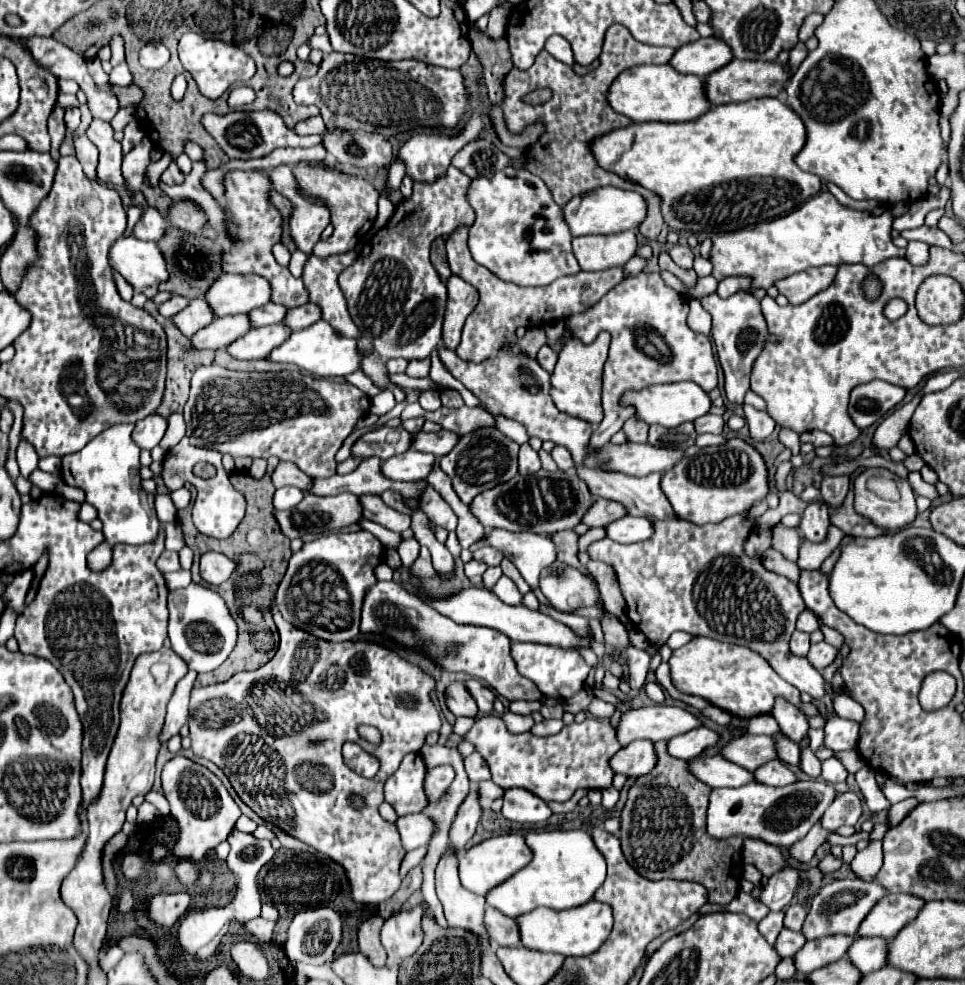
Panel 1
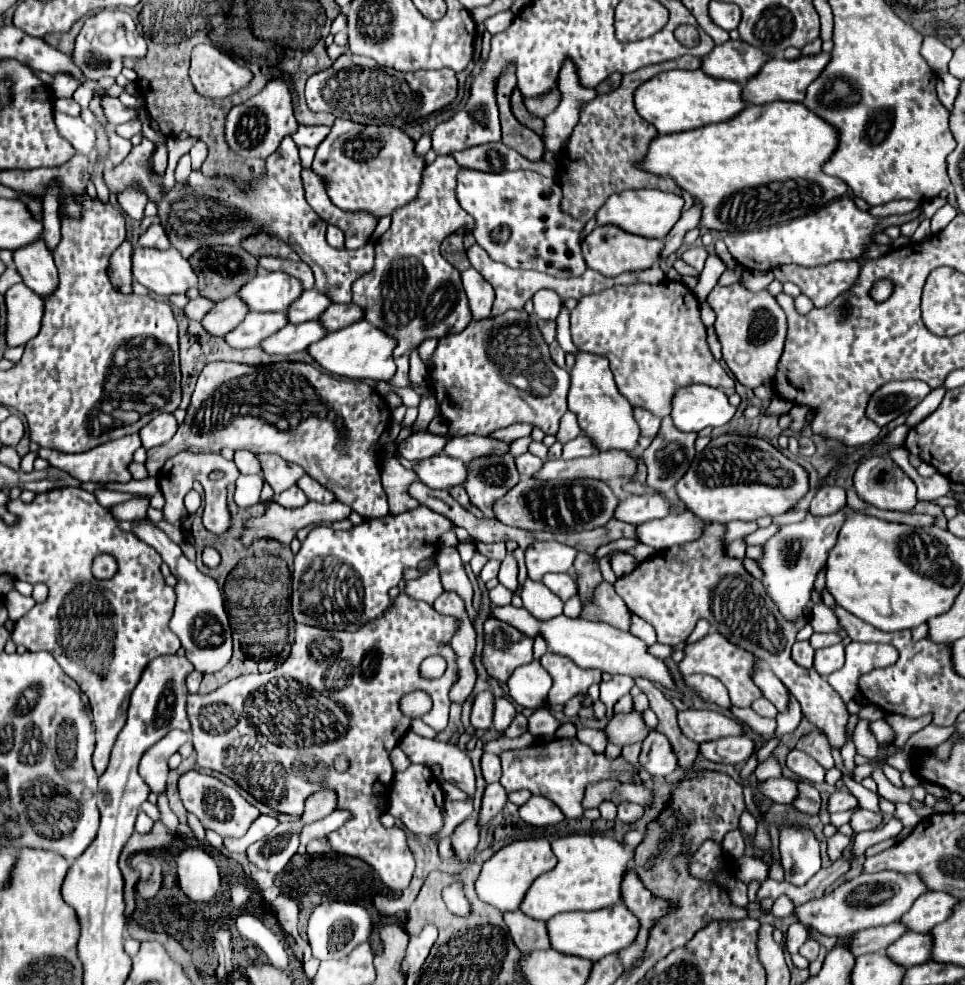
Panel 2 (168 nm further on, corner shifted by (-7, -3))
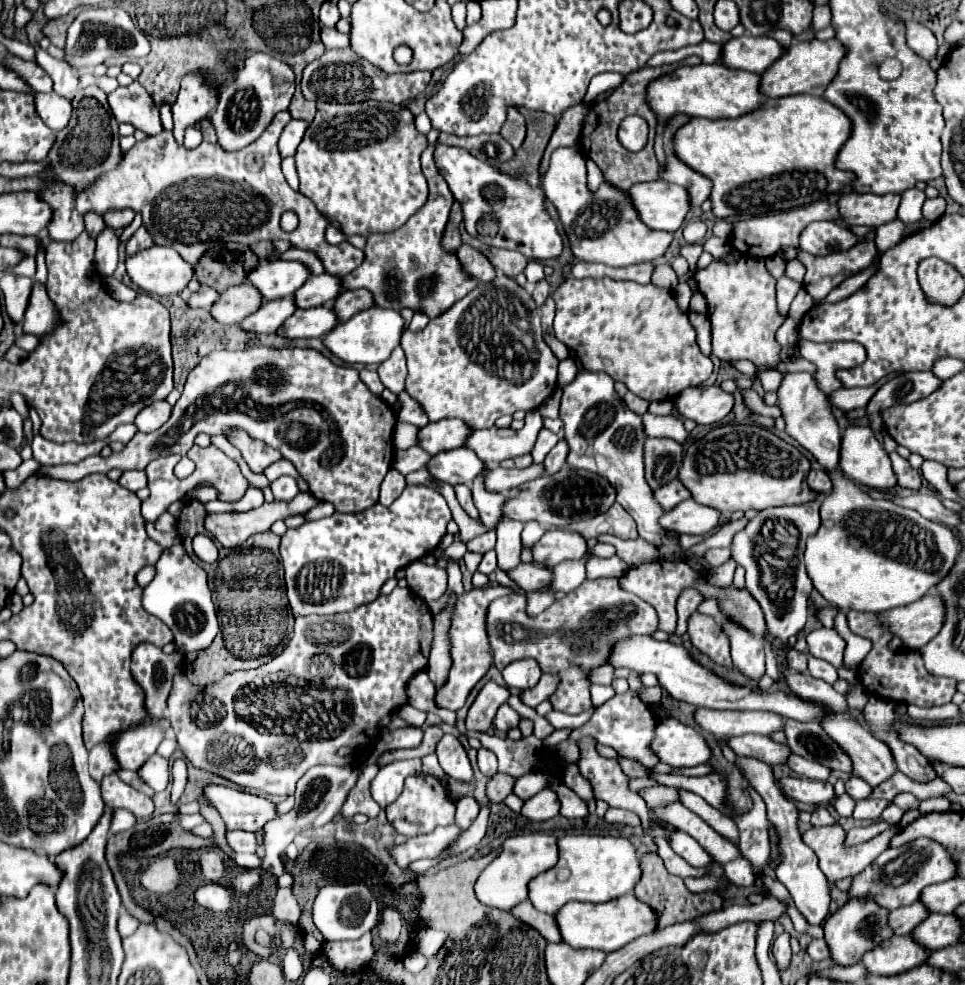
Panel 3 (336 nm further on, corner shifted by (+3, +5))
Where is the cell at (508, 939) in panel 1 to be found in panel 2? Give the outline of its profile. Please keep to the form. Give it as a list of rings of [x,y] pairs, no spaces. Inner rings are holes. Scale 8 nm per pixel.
[[[504,912],[504,920],[514,944],[522,948],[522,952],[550,948],[546,922],[528,918],[522,912]]]

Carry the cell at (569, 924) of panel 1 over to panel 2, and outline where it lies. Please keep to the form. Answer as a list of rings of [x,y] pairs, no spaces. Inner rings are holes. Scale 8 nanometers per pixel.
[[[614,904],[614,908],[592,910],[592,912],[562,912],[546,920],[550,946],[554,950],[562,954],[580,956],[592,962],[630,946],[638,934],[638,926],[640,926],[638,918],[624,904]],[[584,952],[590,952],[590,954],[584,954]]]

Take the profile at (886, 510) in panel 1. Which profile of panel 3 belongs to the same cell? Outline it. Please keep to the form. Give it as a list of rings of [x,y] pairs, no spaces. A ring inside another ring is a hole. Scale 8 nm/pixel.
[[[860,424],[846,426],[840,442],[840,470],[856,484],[862,484],[862,486],[870,486],[876,490],[888,490],[896,486],[896,476],[894,476],[888,452],[882,448],[882,444],[878,442],[870,426],[860,426]]]

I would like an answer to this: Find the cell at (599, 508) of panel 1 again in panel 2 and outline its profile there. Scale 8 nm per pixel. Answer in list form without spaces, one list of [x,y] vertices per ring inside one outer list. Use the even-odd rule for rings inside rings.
[[[644,494],[644,496],[626,496],[620,500],[618,508],[614,510],[614,518],[628,522],[628,524],[642,524],[654,518],[668,516],[670,502],[658,494]]]

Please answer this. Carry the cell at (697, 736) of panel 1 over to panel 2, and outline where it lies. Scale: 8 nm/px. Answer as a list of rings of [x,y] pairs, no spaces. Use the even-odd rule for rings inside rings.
[[[730,736],[704,742],[698,750],[706,760],[722,764],[738,764],[754,754],[754,742],[746,736]]]

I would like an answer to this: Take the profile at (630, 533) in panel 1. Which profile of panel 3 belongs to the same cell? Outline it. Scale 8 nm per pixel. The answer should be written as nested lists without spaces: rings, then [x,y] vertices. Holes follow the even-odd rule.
[[[684,500],[670,512],[660,518],[660,524],[668,530],[676,530],[680,534],[706,534],[718,528],[722,514],[716,508],[708,508],[698,504],[696,500]]]

